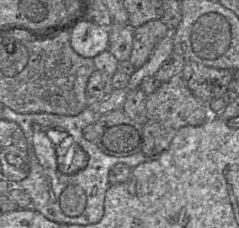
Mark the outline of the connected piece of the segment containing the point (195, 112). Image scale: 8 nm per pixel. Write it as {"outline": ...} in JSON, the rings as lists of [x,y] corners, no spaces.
{"outline":[[[182,76],[162,83],[156,91],[146,96],[147,120],[142,126],[144,136],[142,153],[148,158],[155,158],[166,151],[180,128],[202,125],[212,116],[208,104],[193,95]]]}

